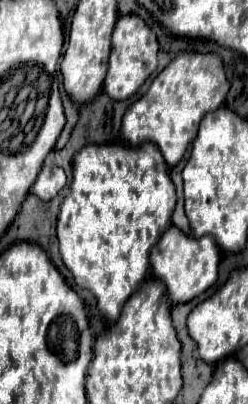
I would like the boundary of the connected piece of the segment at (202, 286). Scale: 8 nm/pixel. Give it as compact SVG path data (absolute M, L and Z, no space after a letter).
M170 226L150 252L152 272L166 284L168 296L176 304L186 304L196 296L200 296L202 292L206 292L218 280L218 262L220 262L220 250L214 238L210 236L190 238L176 226Z

